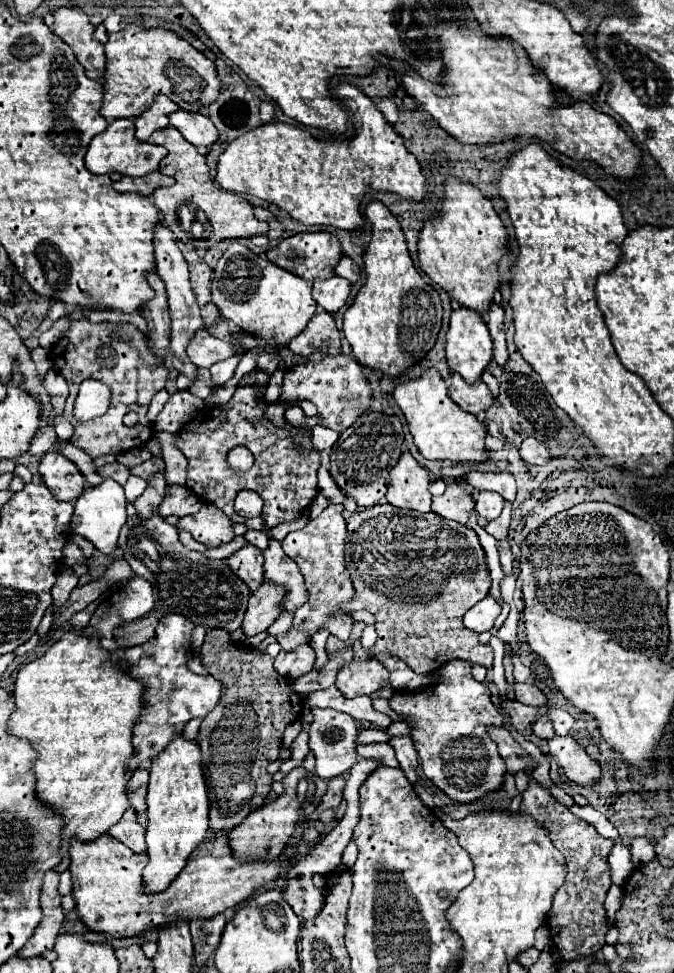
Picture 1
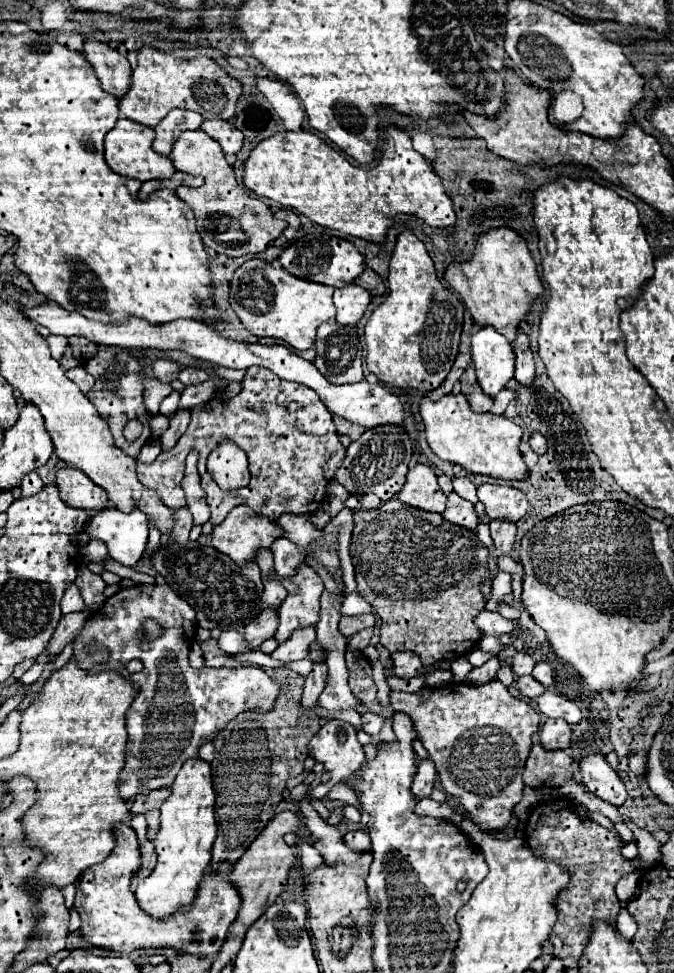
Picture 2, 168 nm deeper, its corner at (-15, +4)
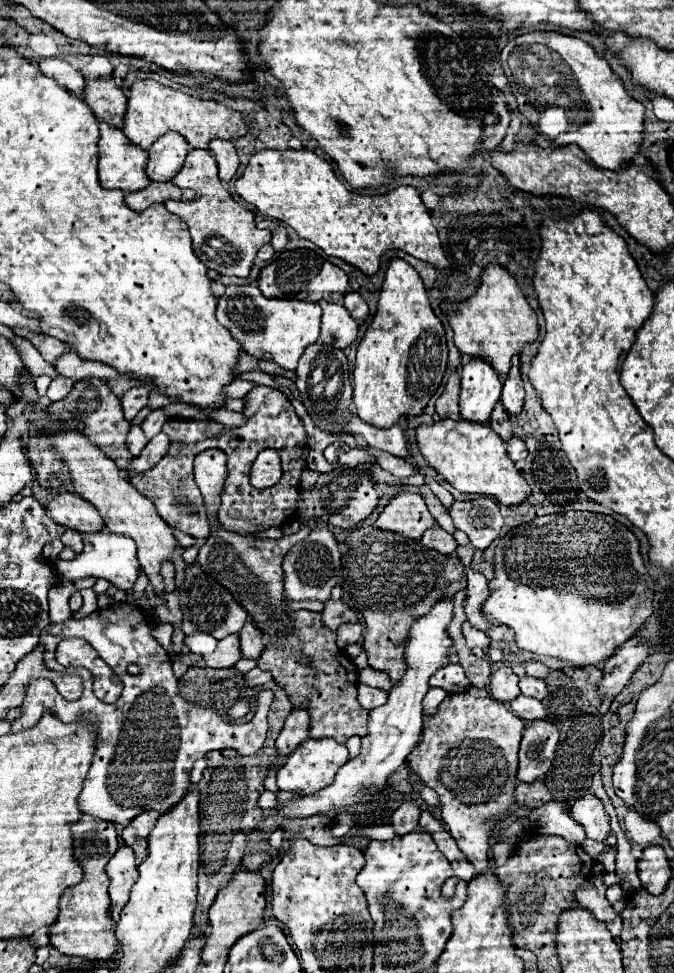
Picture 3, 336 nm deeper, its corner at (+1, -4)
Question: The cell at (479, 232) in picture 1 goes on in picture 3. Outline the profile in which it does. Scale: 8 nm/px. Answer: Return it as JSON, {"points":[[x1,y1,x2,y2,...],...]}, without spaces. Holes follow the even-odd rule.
{"points":[[490,264,484,270,482,286,470,300,462,304,444,302,442,312,454,330,454,344,460,354,470,358,484,358,502,378,508,376,512,358,520,356,524,346,538,338,538,322,534,310,526,302,516,280,498,264]]}

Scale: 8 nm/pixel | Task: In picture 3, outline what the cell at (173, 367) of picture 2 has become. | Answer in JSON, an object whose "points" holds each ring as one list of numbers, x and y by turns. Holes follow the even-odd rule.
{"points":[[136,386,136,388,130,388,128,392,122,394,120,404,122,404,122,410,124,410,124,418,128,422,146,406,148,394,150,394,148,386]]}

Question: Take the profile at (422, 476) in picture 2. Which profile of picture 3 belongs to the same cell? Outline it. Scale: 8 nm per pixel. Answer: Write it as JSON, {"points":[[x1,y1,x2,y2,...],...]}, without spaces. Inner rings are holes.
{"points":[[400,492,386,504,376,520,376,526,384,532,394,532,408,540,418,540,428,528,436,526,436,522,420,494]]}

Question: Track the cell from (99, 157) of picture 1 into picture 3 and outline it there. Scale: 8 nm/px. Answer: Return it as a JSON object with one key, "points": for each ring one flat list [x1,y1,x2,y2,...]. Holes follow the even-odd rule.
{"points":[[100,122,98,140,98,178,102,188,118,188,122,192,138,192,148,186,144,162,148,152,136,150,118,128]]}

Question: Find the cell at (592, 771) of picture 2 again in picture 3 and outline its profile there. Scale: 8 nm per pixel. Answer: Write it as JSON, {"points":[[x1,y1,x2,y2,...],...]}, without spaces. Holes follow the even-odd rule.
{"points":[[586,794,574,802,572,818,584,828,586,836,592,840,606,842,606,838,610,836,610,818,606,816,602,802,592,794]]}

